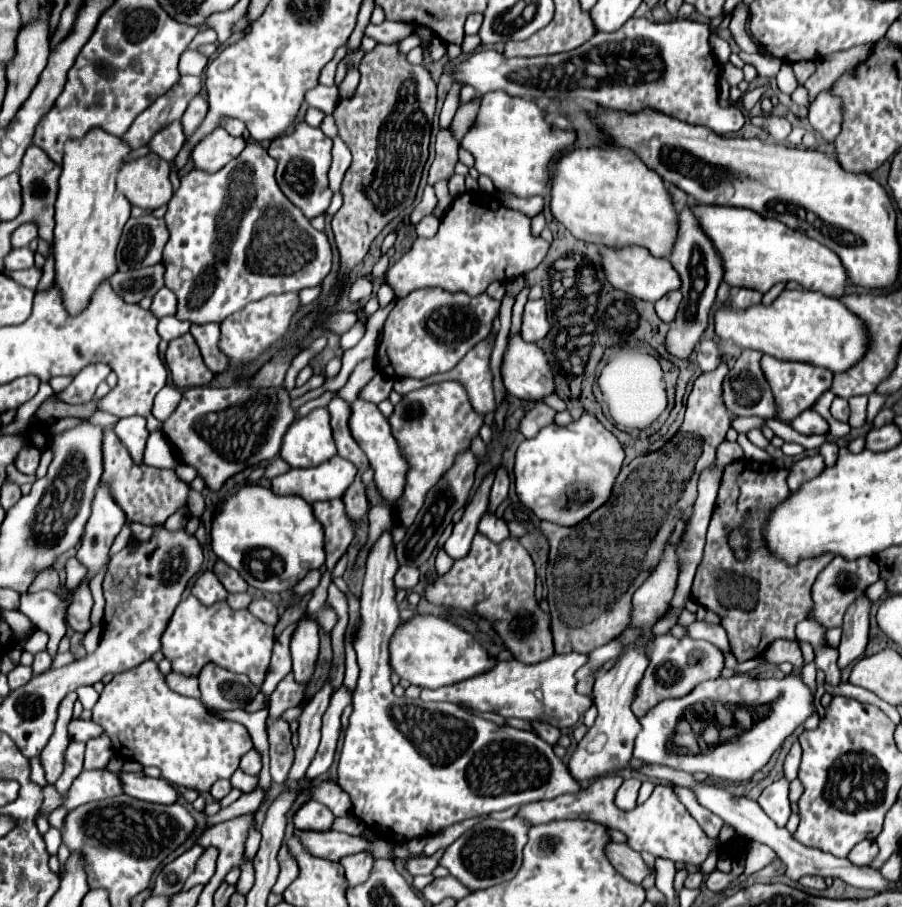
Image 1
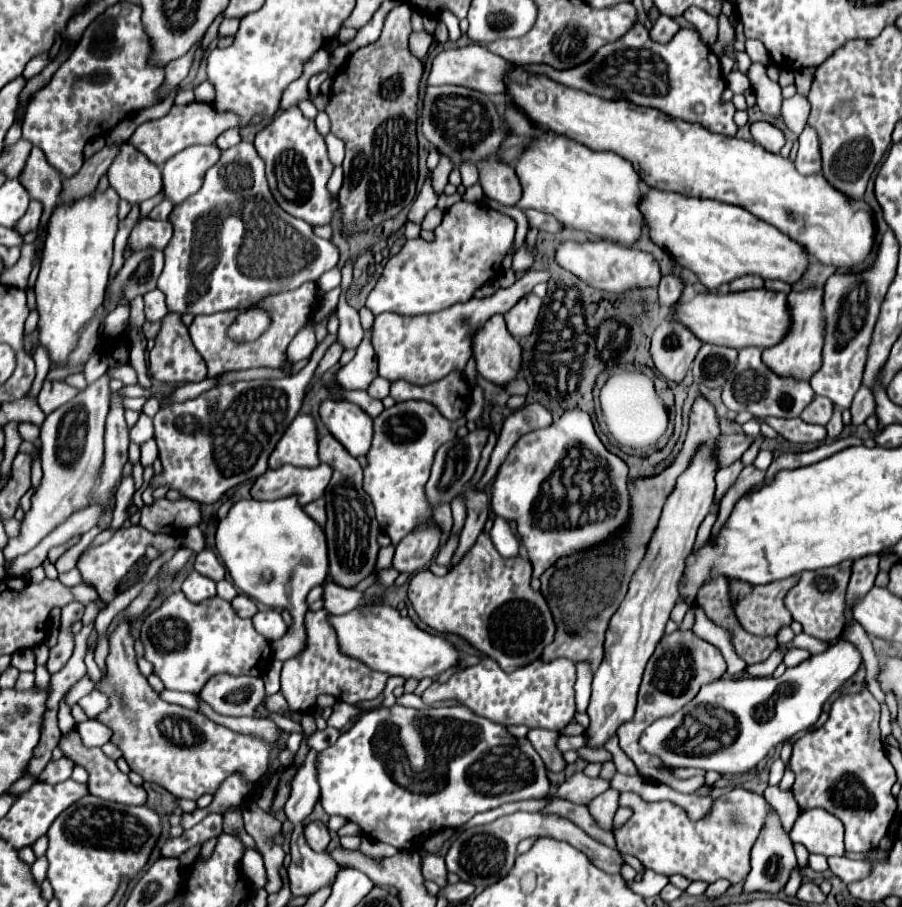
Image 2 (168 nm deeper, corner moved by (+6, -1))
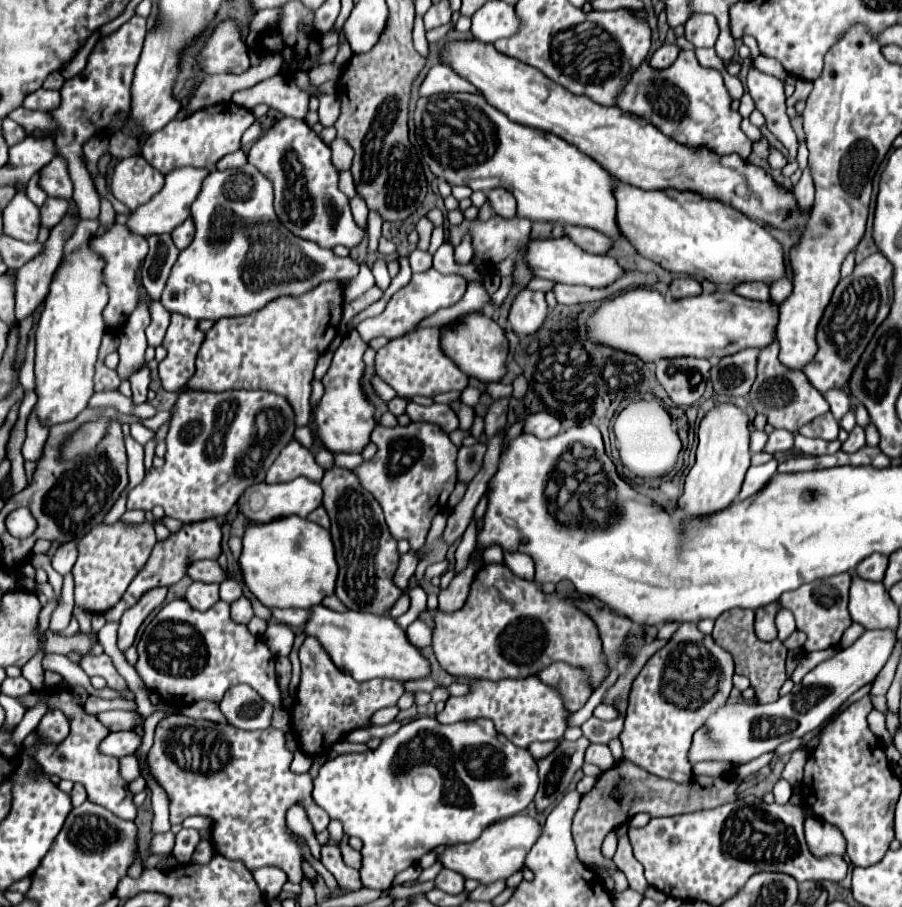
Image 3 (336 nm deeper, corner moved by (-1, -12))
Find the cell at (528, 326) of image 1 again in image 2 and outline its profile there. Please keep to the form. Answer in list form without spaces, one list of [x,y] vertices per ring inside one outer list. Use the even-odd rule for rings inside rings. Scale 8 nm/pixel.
[[[528,294],[524,296],[510,312],[506,312],[506,324],[508,324],[508,332],[514,336],[514,338],[524,338],[524,336],[530,336],[534,326],[536,326],[536,320],[538,320],[538,314],[540,314],[540,306],[542,306],[542,300],[534,294]]]

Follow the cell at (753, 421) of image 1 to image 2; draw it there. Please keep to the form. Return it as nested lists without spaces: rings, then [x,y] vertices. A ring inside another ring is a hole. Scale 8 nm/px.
[[[754,418],[758,424],[766,422],[768,426],[772,426],[780,436],[784,436],[785,440],[790,442],[820,442],[824,440],[826,432],[824,426],[820,424],[810,424],[804,422],[802,418]]]

